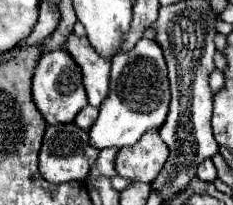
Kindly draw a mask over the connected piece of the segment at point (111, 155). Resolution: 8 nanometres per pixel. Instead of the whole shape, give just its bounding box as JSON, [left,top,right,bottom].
[98,147,120,177]

